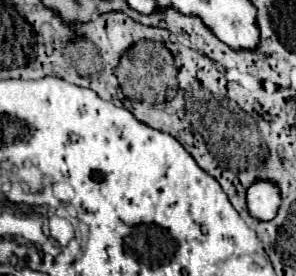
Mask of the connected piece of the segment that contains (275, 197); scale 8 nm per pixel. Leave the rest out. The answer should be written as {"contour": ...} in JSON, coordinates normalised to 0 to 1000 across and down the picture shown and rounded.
{"contour":[[[868,652],[838,685],[838,757],[872,793],[919,793],[946,743],[946,688],[926,663]]]}

